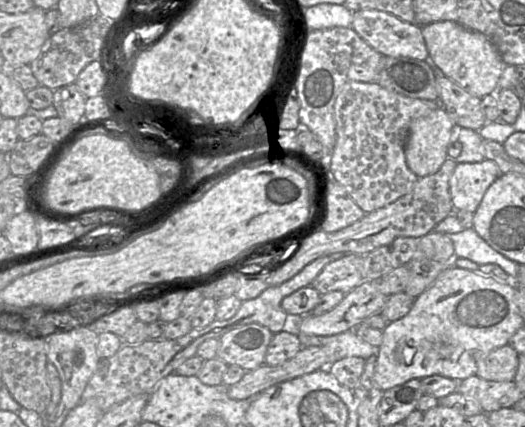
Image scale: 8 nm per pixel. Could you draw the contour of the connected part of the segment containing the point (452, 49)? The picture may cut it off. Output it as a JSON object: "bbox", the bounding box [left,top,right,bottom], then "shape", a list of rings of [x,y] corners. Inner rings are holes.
{"bbox":[421,21,507,98],"shape":[[[437,21],[421,27],[430,58],[445,76],[480,98],[497,92],[499,78],[507,64],[488,37],[454,21]]]}

